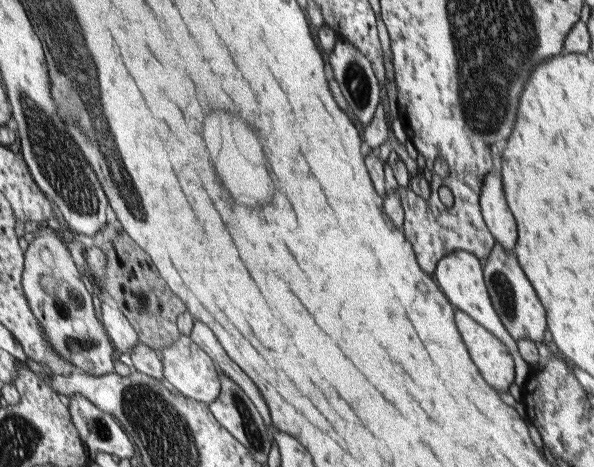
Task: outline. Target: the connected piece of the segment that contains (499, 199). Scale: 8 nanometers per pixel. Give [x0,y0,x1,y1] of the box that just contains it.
[480,175,516,253]

